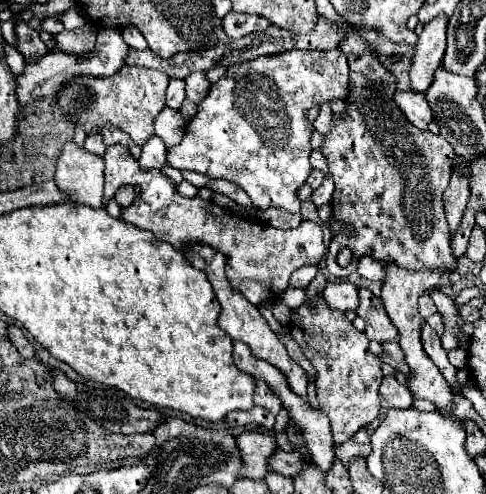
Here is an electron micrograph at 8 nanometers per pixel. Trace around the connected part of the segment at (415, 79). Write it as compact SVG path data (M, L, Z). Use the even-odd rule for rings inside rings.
M434 18L424 26L418 38L408 70L410 90L414 92L426 92L426 86L430 86L430 78L434 78L438 62L442 62L446 50L446 22L448 18Z

